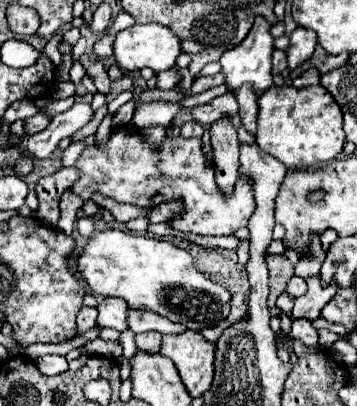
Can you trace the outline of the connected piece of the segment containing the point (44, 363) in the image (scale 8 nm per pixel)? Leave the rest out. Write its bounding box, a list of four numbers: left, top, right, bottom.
[35,355,69,375]

